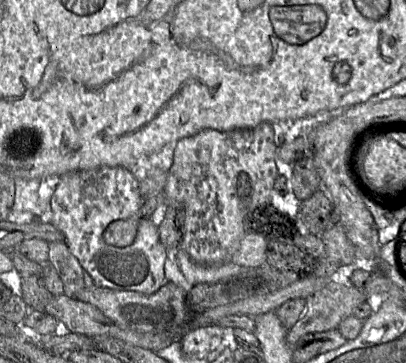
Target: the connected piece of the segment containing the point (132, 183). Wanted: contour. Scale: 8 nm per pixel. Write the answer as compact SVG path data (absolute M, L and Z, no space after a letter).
M121 166L75 171L60 177L51 199L52 223L63 233L70 252L92 277L95 286L153 294L166 283L166 248L152 219L139 222L136 238L129 246L115 247L103 239L103 232L112 222L137 214L143 202L139 180Z

